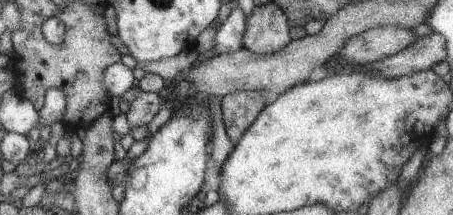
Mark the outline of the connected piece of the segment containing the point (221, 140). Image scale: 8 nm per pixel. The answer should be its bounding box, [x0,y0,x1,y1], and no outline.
[207,95,234,174]

